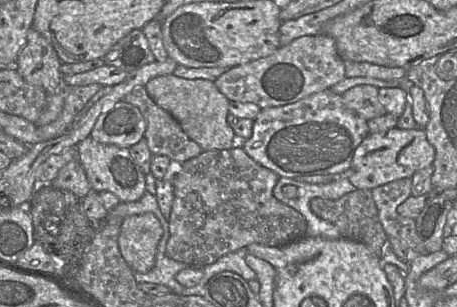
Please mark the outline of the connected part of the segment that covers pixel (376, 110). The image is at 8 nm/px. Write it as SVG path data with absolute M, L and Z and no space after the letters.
M356 86L343 93L341 97L346 108L367 121L387 113L379 101L378 89L374 86Z

